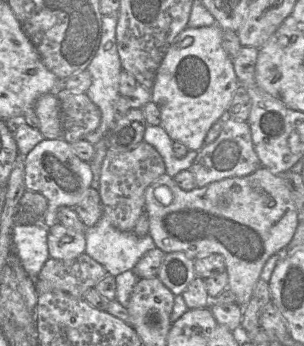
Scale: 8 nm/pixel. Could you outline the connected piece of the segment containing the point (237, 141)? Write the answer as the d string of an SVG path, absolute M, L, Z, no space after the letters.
M226 117L222 130L215 141L205 144L193 161L190 171L195 177L197 187L204 187L209 183L230 177L244 177L254 173L262 167L260 159L254 149L250 126L247 121L233 120Z

